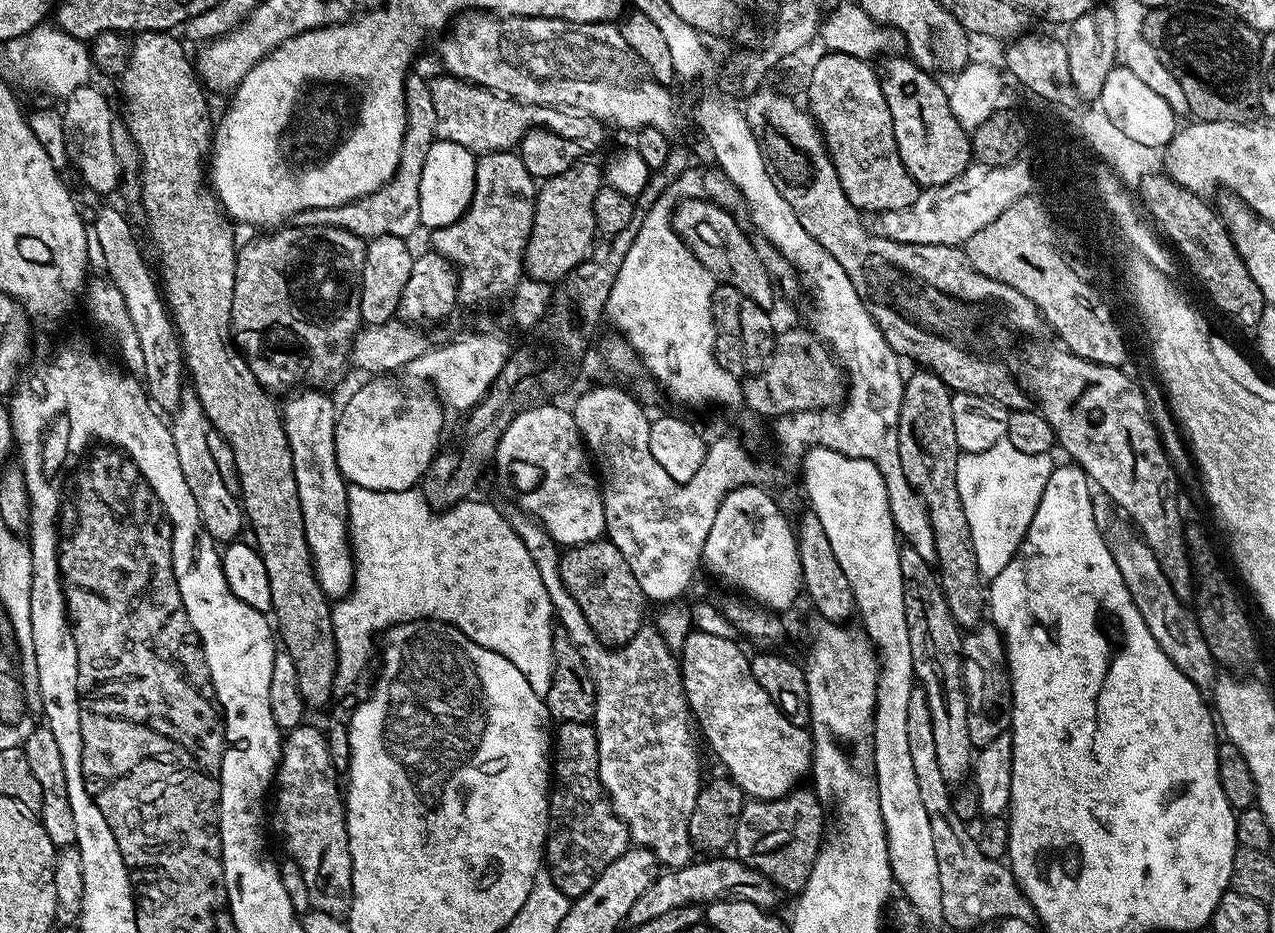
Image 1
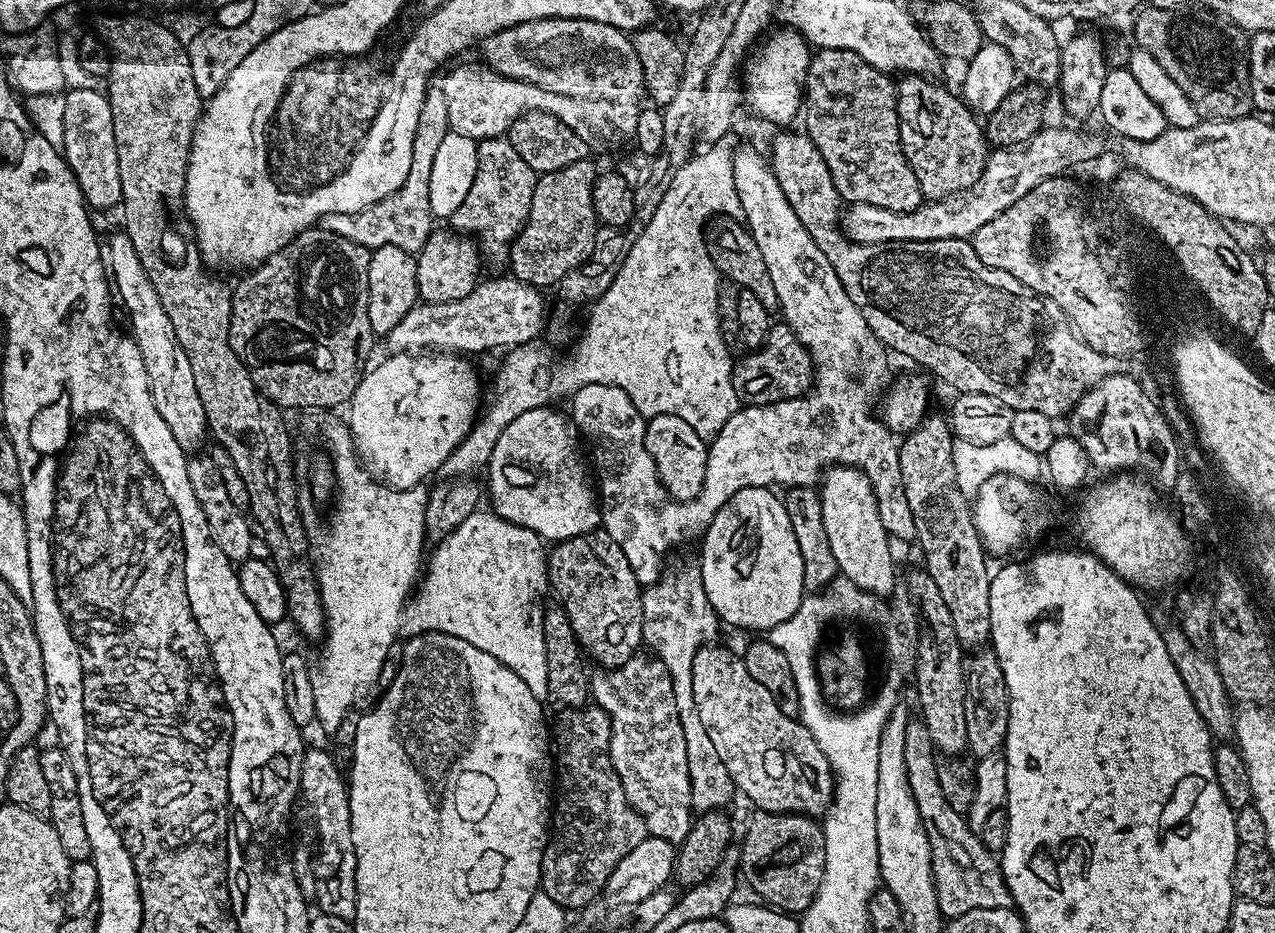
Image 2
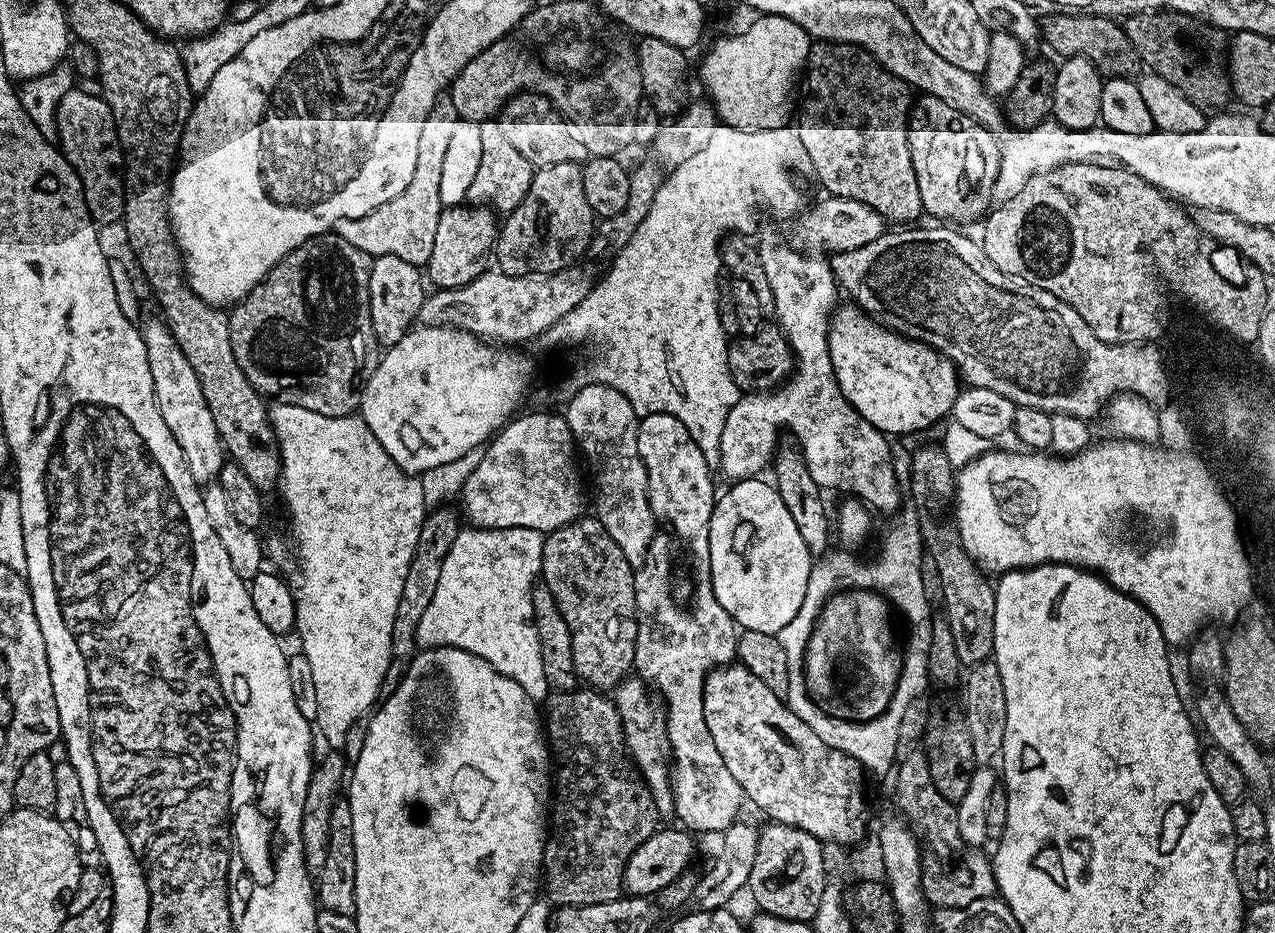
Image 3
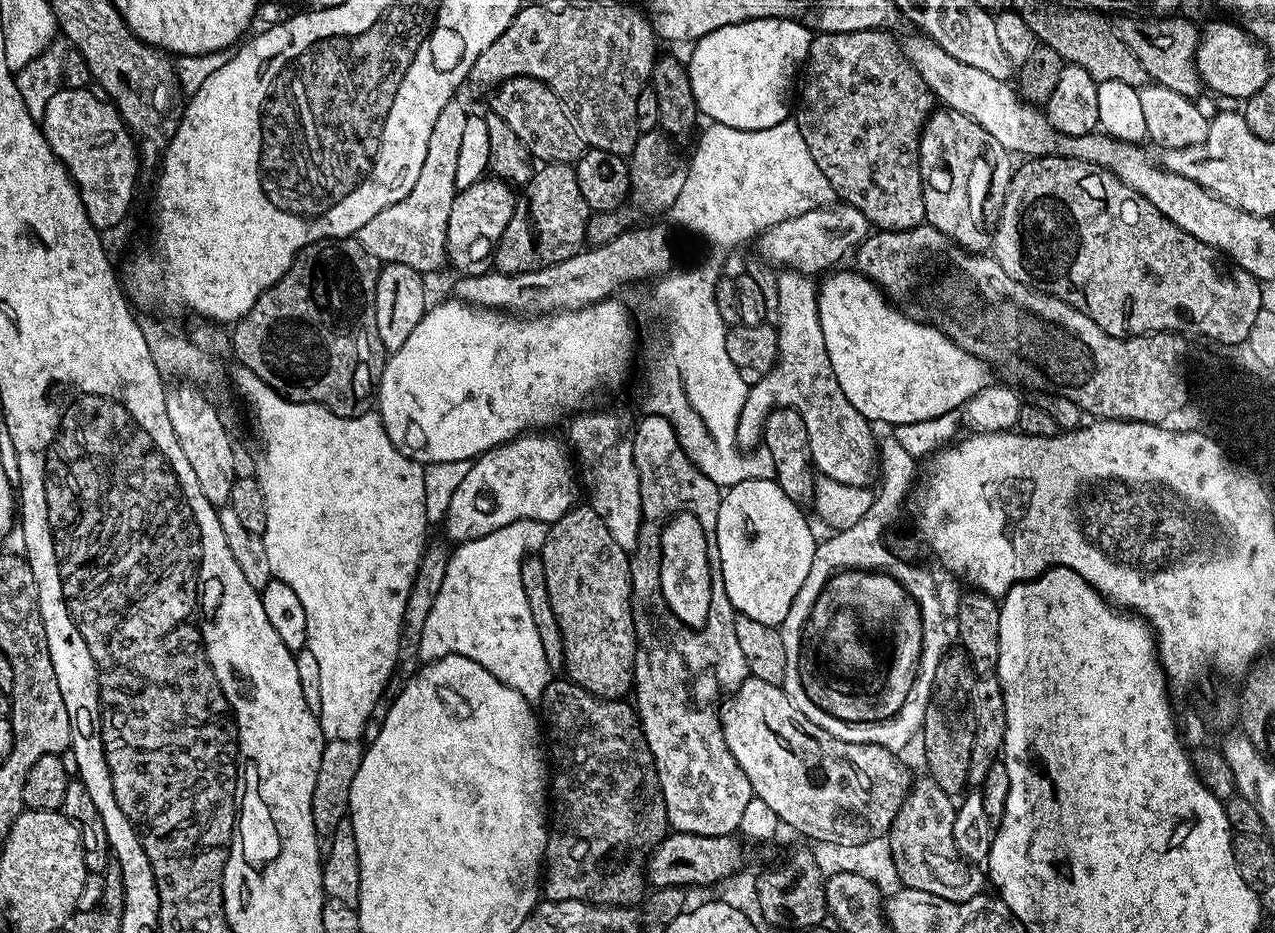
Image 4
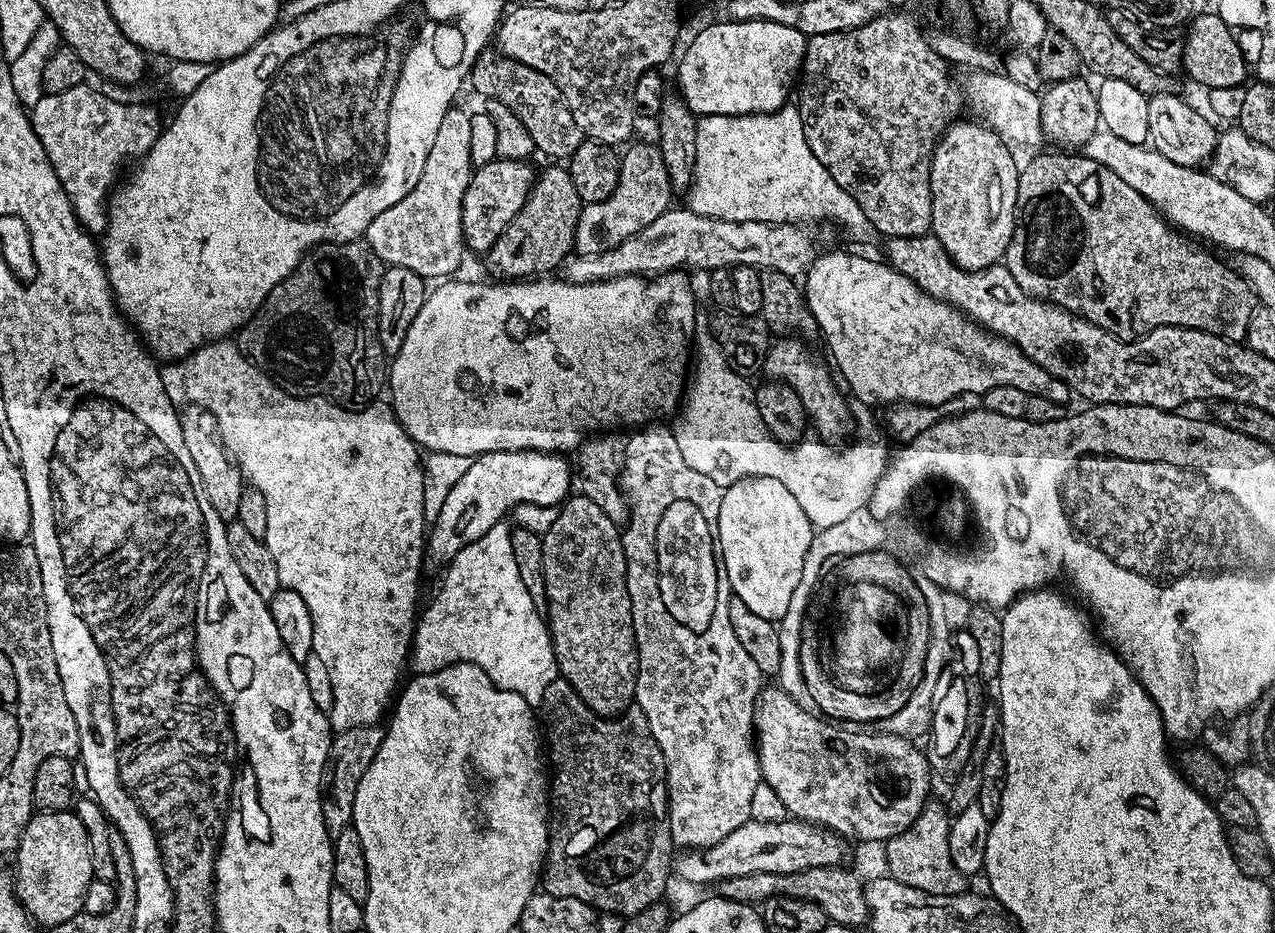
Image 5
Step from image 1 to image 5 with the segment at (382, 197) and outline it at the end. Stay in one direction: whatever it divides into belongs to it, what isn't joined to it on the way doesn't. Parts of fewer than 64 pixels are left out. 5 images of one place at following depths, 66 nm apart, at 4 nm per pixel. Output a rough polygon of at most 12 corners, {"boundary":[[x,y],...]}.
{"boundary":[[472,116],[442,118],[418,186],[370,222],[386,266],[448,278],[466,257]]}

